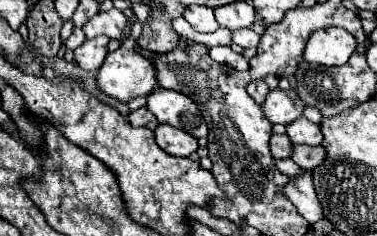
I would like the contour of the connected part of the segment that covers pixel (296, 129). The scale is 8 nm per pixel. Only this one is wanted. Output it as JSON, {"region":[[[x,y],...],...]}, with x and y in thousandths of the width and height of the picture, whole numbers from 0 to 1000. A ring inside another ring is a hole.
{"region":[[[793,496],[788,513],[761,530],[761,572],[782,614],[851,614],[857,564],[851,538],[825,521],[809,496]]]}

